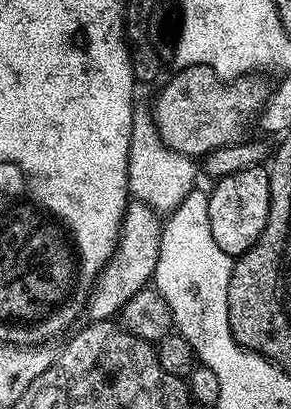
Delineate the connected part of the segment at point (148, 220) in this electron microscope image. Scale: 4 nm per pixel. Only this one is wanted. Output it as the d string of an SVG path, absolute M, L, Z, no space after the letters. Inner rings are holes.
M132 201L125 207L116 247L113 248L112 255L105 260L104 267L87 296L93 320L108 321L119 316L126 301L130 301L134 293L145 290L153 282L158 265L161 226L161 216L148 204Z

